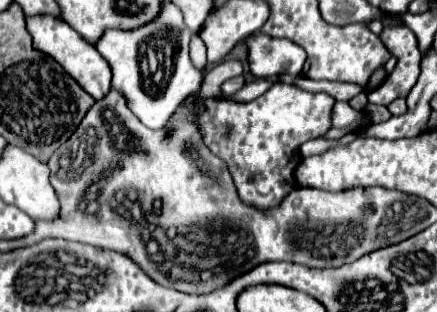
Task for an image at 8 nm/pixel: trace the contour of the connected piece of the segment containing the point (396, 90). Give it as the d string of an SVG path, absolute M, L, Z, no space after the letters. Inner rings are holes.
M384 27L380 35L386 49L398 57L394 71L382 85L368 91L368 101L376 105L390 105L394 99L406 97L416 83L416 71L420 71L420 49L416 35L406 27Z

